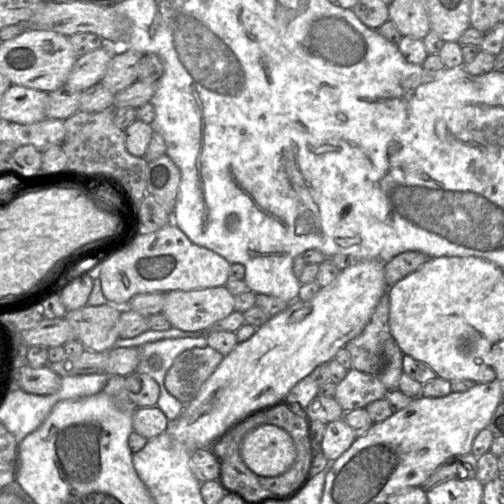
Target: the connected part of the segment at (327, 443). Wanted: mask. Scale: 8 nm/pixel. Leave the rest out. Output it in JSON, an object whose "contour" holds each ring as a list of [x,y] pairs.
{"contour":[[[343,418],[334,420],[326,425],[321,451],[333,462],[350,448],[356,438],[354,430]]]}

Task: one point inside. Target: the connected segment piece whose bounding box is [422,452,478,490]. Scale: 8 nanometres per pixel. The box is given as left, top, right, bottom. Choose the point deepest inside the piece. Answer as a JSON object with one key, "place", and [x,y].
{"place":[460,466]}

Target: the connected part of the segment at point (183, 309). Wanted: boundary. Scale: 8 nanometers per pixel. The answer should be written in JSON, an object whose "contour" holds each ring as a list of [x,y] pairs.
{"contour":[[[225,286],[165,293],[162,314],[172,328],[195,332],[204,330],[230,315],[235,296]]]}

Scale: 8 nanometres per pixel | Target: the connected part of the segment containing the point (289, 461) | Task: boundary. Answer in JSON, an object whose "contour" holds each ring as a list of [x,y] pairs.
{"contour":[[[249,424],[240,444],[240,456],[257,476],[276,477],[294,463],[296,448],[289,433],[275,425]]]}

